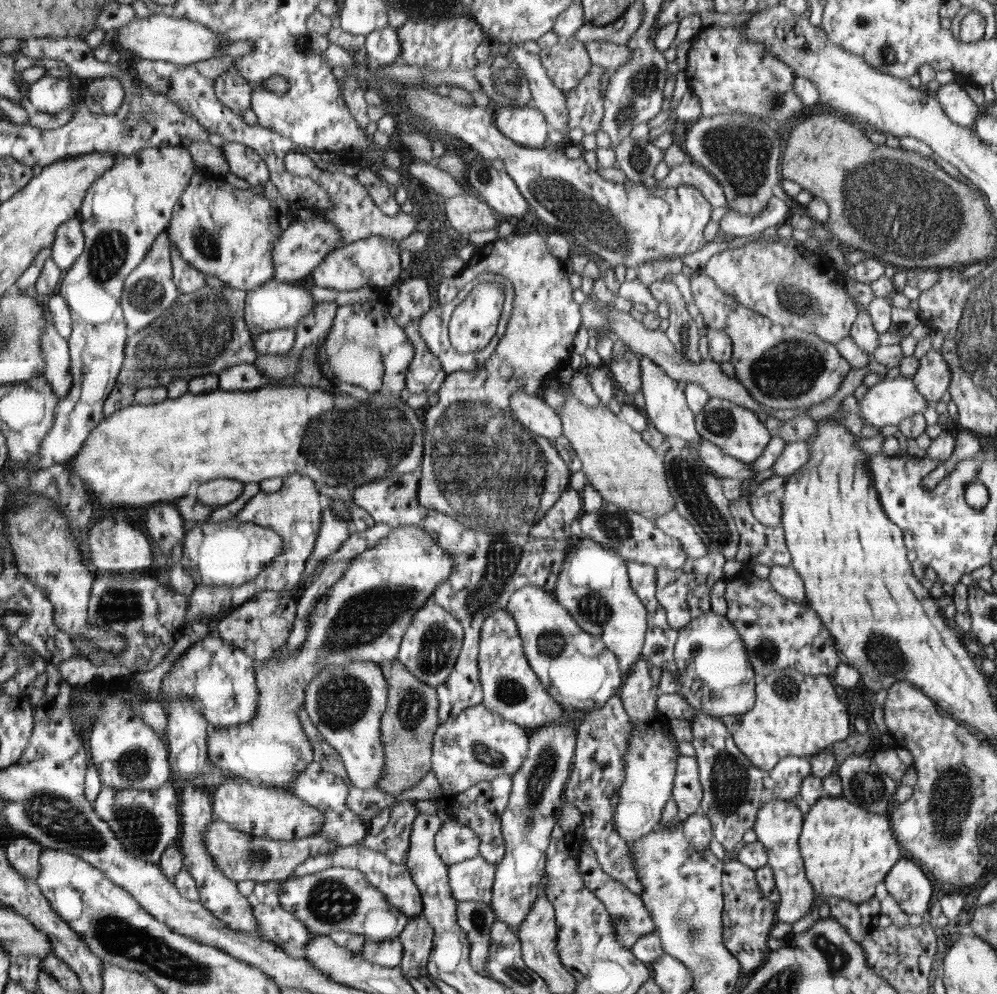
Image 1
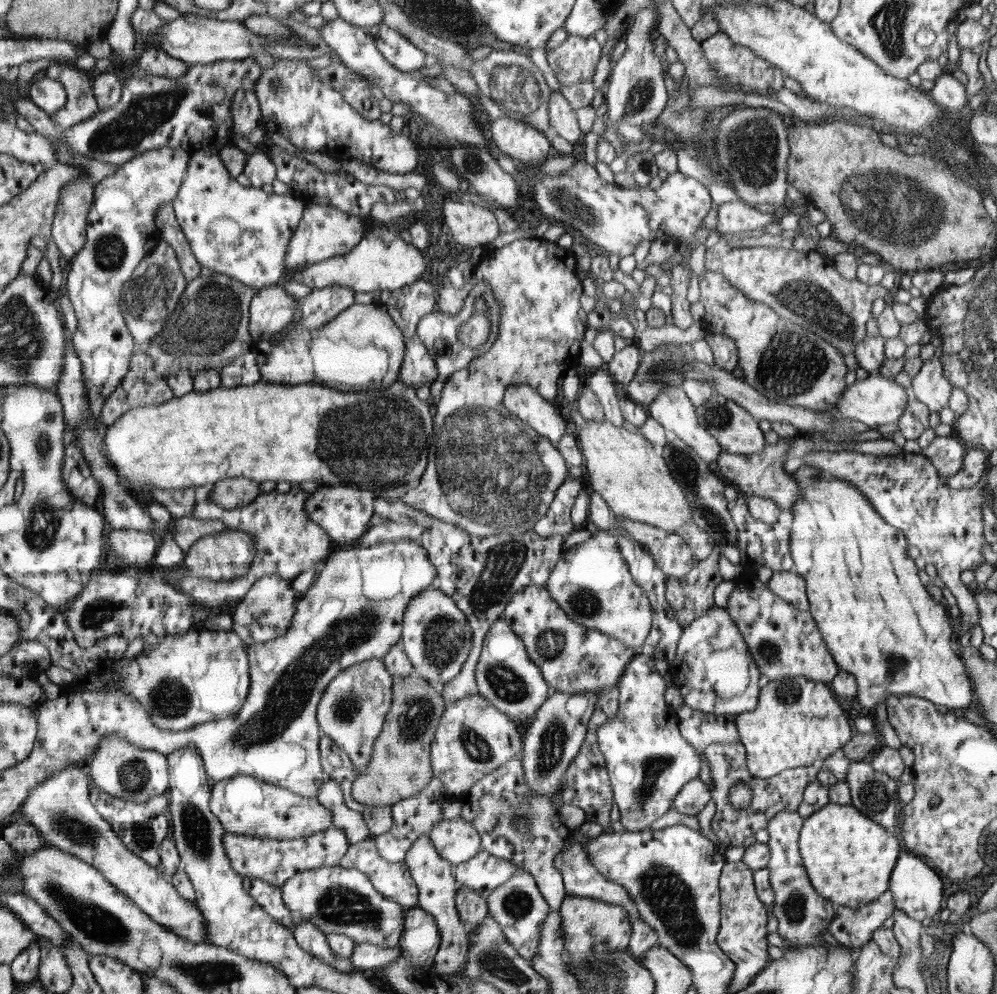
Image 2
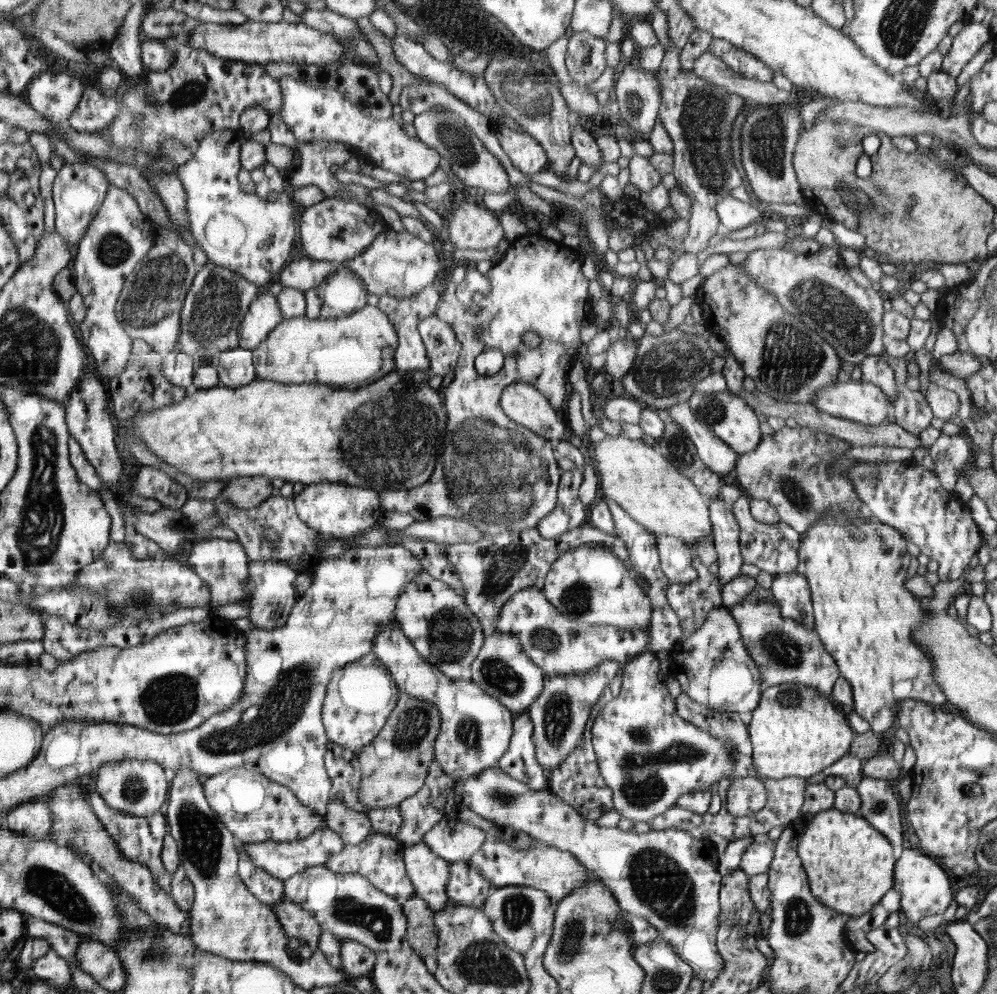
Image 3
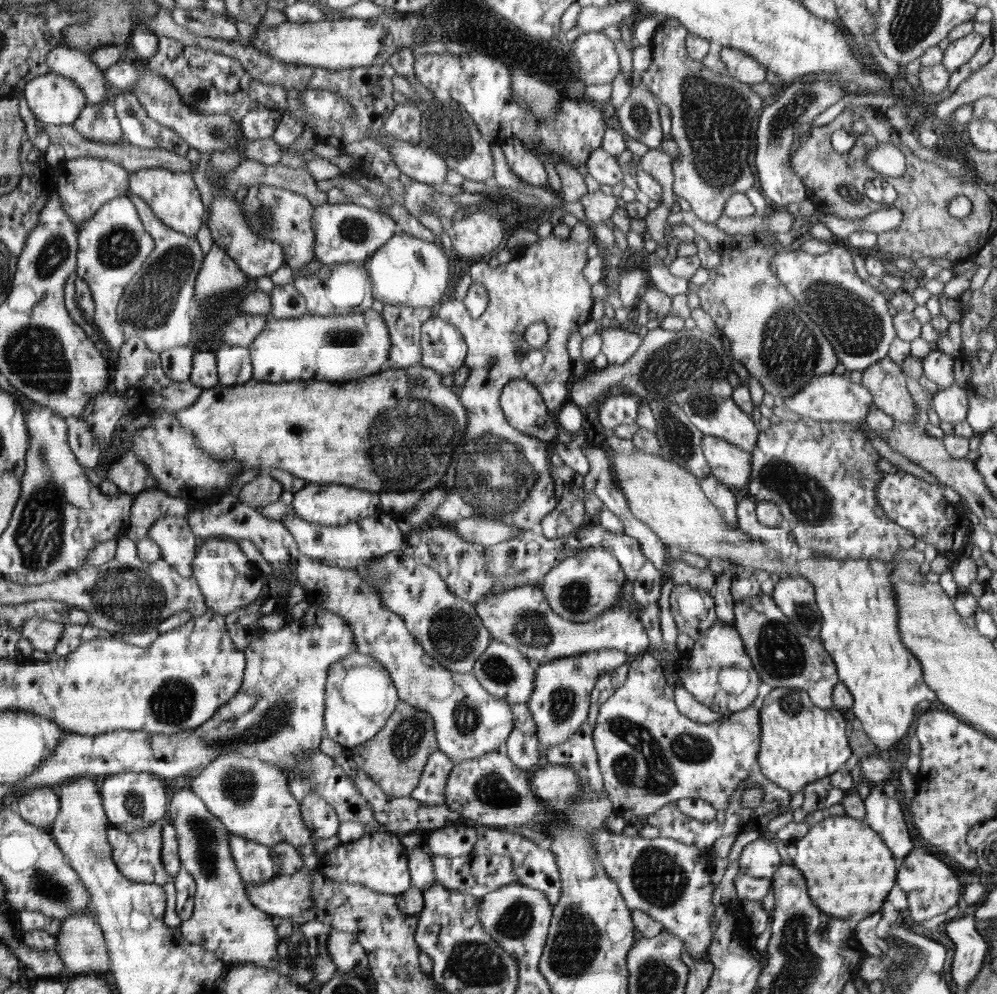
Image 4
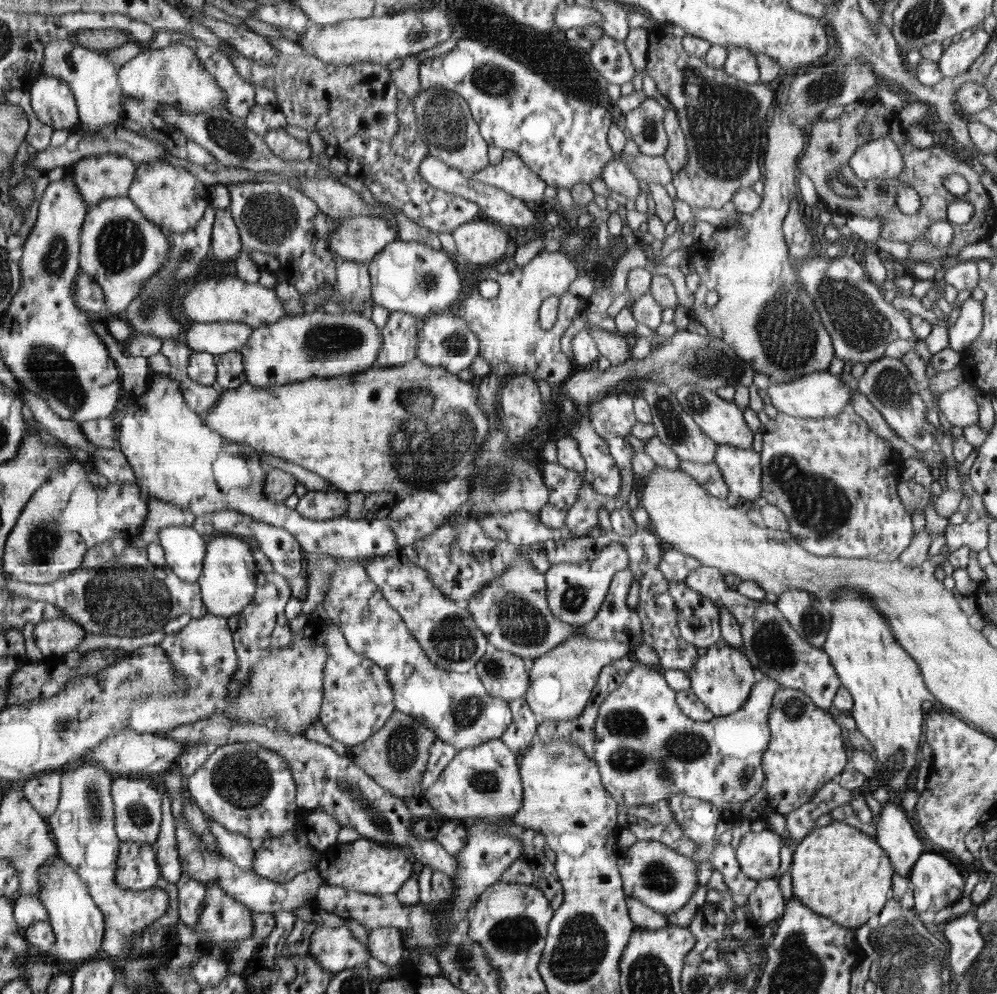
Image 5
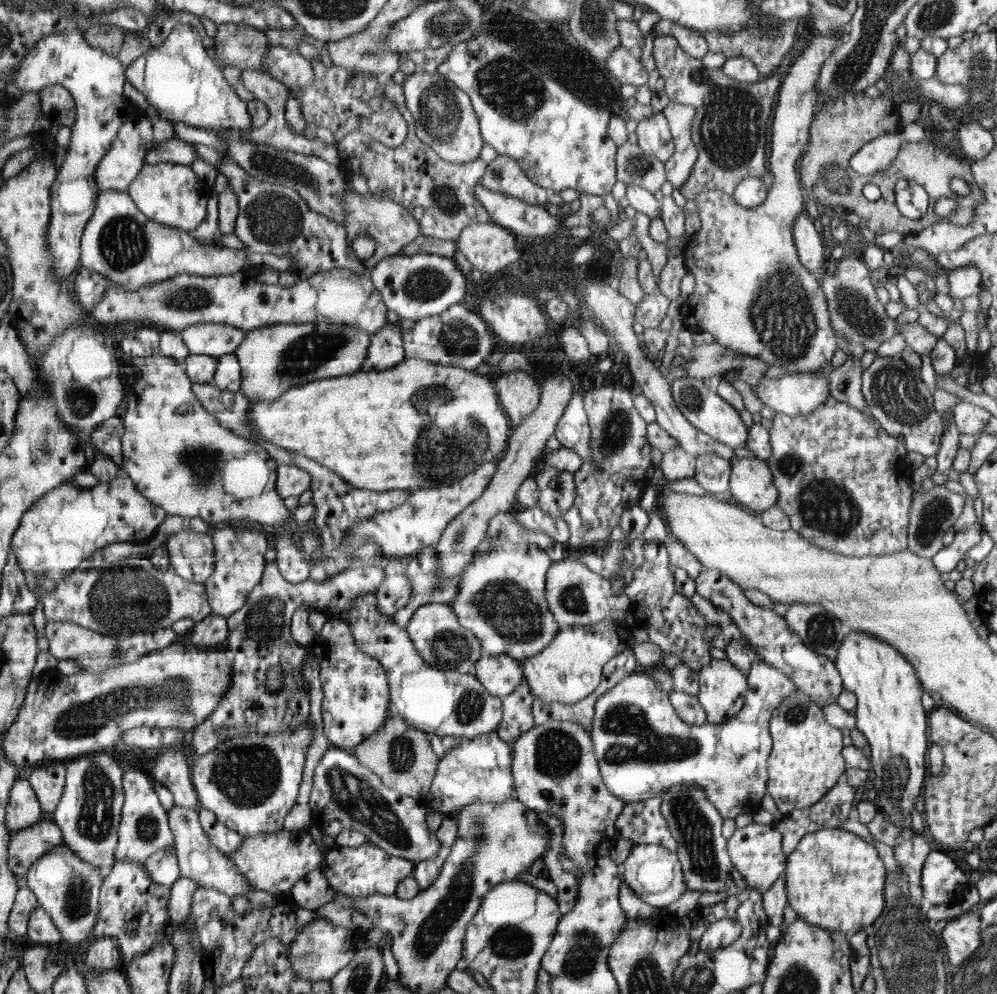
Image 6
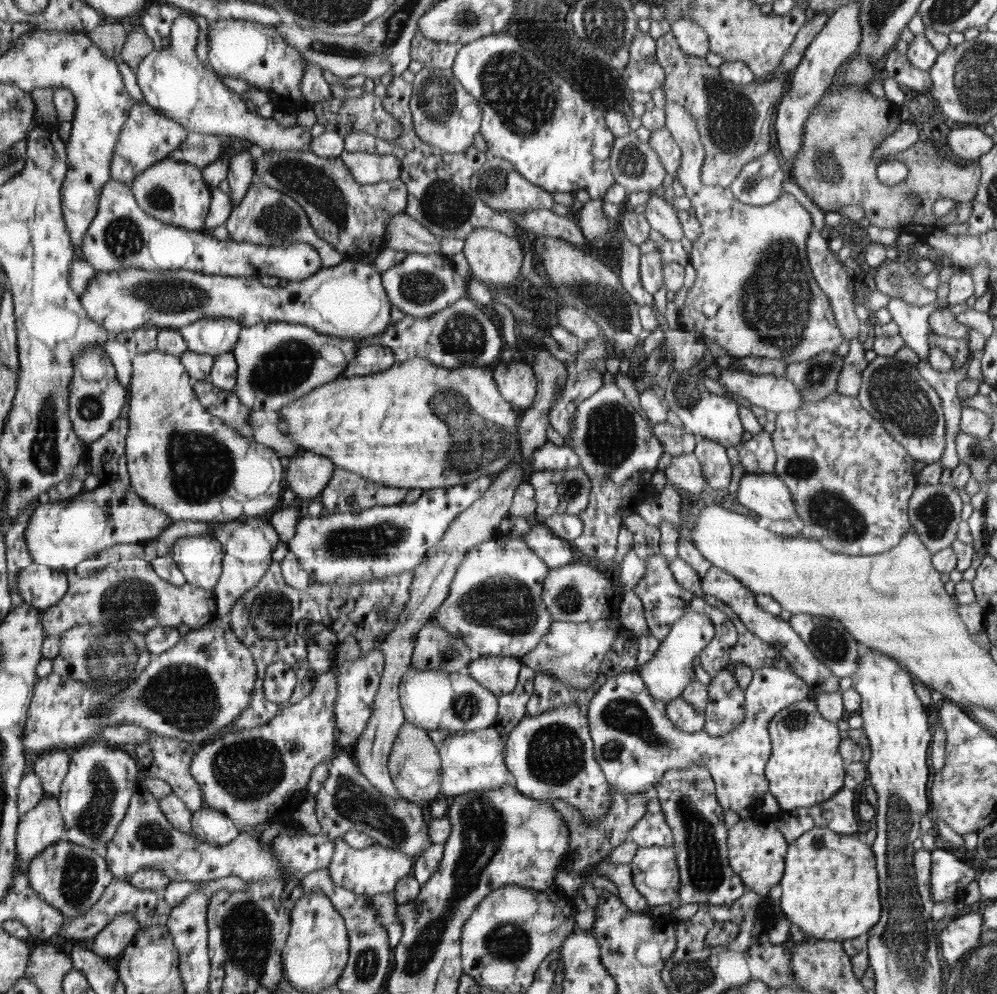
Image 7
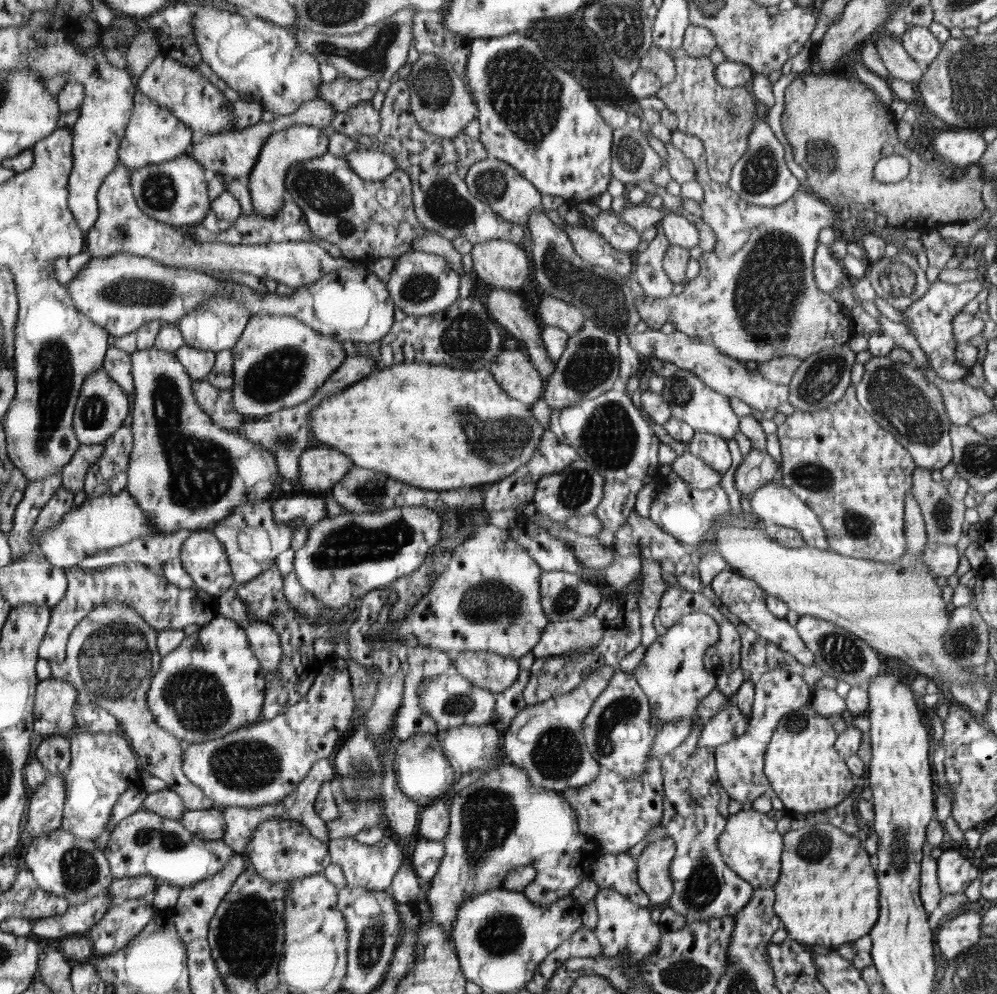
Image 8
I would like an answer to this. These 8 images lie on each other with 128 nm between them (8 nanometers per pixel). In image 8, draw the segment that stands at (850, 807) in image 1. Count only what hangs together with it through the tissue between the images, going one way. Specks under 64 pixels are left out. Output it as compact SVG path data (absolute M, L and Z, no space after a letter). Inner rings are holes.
M814 824L806 830L789 831L784 842L781 875L773 891L776 916L784 922L792 939L808 948L818 945L836 950L846 942L856 943L872 931L878 920L878 884L871 861L872 857L862 847L857 835L848 834L831 824Z

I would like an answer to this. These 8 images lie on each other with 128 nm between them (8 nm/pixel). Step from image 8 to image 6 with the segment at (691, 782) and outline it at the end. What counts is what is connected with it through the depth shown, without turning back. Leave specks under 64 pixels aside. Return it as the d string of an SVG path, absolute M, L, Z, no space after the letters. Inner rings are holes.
M677 784L661 795L661 813L667 820L672 836L678 842L675 852L679 855L688 888L702 892L739 895L749 884L735 867L728 850L728 840L722 836L723 815L707 799L705 790L695 784Z

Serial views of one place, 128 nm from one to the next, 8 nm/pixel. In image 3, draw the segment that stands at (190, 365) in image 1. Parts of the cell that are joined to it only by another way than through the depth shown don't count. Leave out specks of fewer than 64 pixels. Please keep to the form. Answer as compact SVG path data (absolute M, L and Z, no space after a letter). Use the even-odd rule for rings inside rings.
M209 262L193 278L186 294L179 318L178 345L184 354L193 358L194 368L219 364L219 356L226 350L240 346L241 323L258 294L258 286L238 272Z

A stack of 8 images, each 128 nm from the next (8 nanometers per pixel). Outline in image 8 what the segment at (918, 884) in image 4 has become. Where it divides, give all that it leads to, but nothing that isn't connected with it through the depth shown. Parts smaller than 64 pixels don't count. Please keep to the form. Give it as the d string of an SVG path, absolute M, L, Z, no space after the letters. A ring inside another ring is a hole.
M956 848L942 851L937 859L937 879L942 895L965 892L978 874L980 870L962 857Z

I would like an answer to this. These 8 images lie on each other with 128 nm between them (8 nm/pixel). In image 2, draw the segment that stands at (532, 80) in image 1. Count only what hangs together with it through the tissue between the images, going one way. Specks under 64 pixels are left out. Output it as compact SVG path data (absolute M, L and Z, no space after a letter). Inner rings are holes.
M560 92L550 93L550 104L548 104L548 116L554 135L562 136L575 146L582 136L582 131L577 121L577 114L569 102Z

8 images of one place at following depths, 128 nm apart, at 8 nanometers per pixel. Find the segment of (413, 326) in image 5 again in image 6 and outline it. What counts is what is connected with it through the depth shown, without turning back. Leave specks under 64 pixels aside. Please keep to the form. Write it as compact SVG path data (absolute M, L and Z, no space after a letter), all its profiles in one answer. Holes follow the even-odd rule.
M404 321L388 323L371 335L371 346L365 360L364 371L392 368L405 359L403 341Z

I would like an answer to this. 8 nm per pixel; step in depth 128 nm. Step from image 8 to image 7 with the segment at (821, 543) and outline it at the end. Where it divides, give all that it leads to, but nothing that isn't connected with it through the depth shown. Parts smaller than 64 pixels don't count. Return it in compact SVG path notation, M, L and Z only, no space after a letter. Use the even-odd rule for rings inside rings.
M744 474L738 482L737 501L756 517L790 519L798 524L790 490L775 474Z

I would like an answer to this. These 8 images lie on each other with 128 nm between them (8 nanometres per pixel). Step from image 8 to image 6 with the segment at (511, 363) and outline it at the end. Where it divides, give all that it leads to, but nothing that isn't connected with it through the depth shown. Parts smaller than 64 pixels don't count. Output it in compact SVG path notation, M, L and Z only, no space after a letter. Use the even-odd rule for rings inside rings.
M513 370L508 373L494 375L495 391L498 393L499 403L508 413L508 420L512 422L512 429L520 427L529 414L539 408L540 386L522 370Z

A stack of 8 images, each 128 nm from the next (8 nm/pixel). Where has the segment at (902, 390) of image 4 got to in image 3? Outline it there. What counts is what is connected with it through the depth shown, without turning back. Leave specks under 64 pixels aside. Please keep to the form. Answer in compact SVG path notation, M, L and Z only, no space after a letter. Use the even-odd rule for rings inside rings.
M869 356L860 364L863 375L861 380L879 386L894 402L901 388L894 380L894 370L883 357Z

